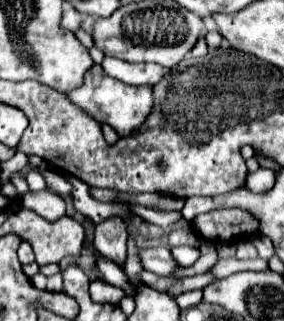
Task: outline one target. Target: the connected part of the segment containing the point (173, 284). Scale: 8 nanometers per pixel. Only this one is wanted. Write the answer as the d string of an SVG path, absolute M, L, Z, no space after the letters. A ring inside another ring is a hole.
M144 270L140 279L146 285L160 292L168 293L171 296L177 296L183 292L195 289L203 289L209 282L213 282L215 278L211 276L211 272L206 272L193 277L174 278L174 277L161 277L156 274Z

